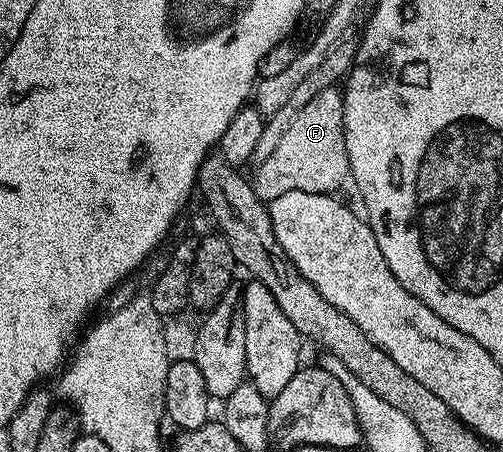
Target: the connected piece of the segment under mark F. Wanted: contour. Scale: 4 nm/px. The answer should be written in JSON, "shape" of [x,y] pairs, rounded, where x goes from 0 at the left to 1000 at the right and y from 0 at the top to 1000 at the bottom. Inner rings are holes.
{"shape":[[[668,190],[648,195],[584,257],[561,310],[507,369],[509,387],[497,400],[509,431],[527,451],[553,442],[567,425],[624,425],[660,429],[696,394],[688,301],[684,299],[684,210]]]}

